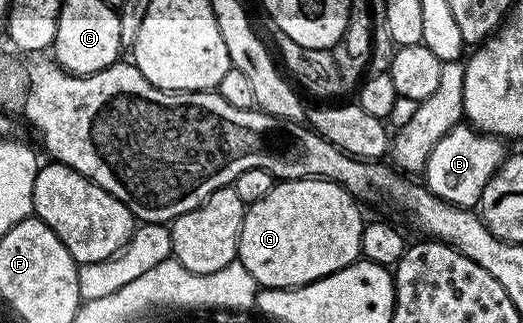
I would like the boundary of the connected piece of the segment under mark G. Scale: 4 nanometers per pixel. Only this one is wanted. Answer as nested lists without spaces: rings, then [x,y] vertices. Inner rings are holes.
[[[301,178],[300,180],[275,181],[272,192],[264,200],[246,207],[244,224],[238,241],[237,261],[252,272],[259,287],[267,290],[290,290],[294,286],[306,286],[332,272],[359,261],[362,249],[360,236],[364,217],[358,211],[359,203],[343,186],[326,178]]]

